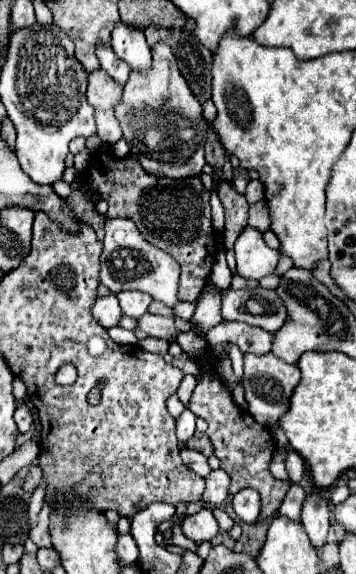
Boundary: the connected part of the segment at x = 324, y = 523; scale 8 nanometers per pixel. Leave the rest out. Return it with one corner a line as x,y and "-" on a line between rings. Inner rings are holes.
314,492
306,496
306,502
302,506
302,526
312,546
318,550
318,554
322,554
330,530
330,508
324,494

